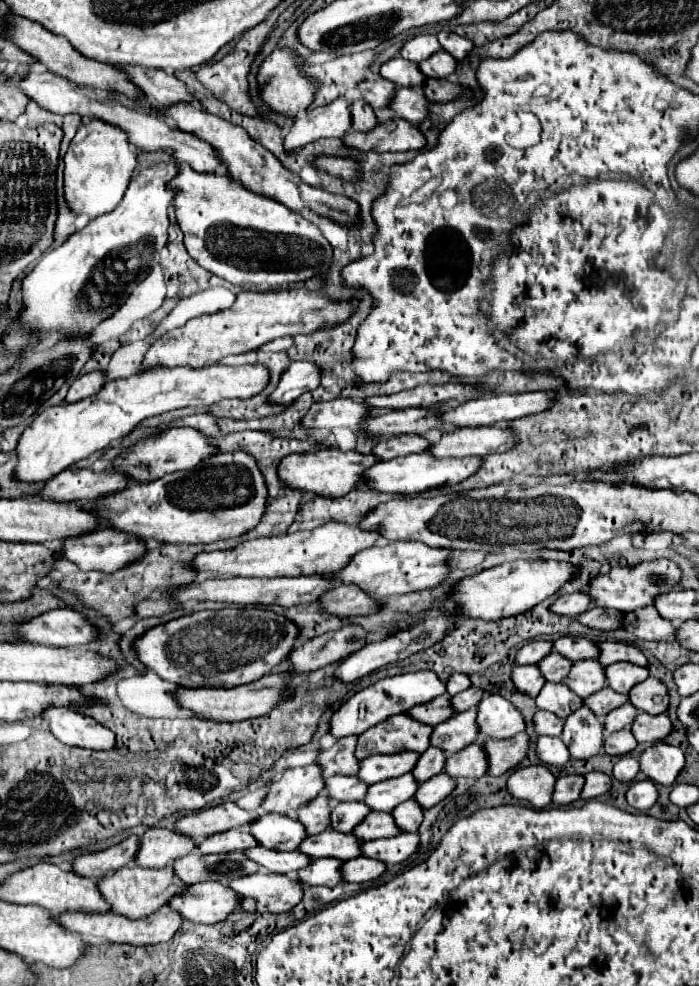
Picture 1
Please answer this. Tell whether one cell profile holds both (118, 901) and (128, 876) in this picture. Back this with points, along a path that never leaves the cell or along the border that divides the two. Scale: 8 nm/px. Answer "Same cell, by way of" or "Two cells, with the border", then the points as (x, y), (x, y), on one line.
Same cell, by way of (123, 888)

